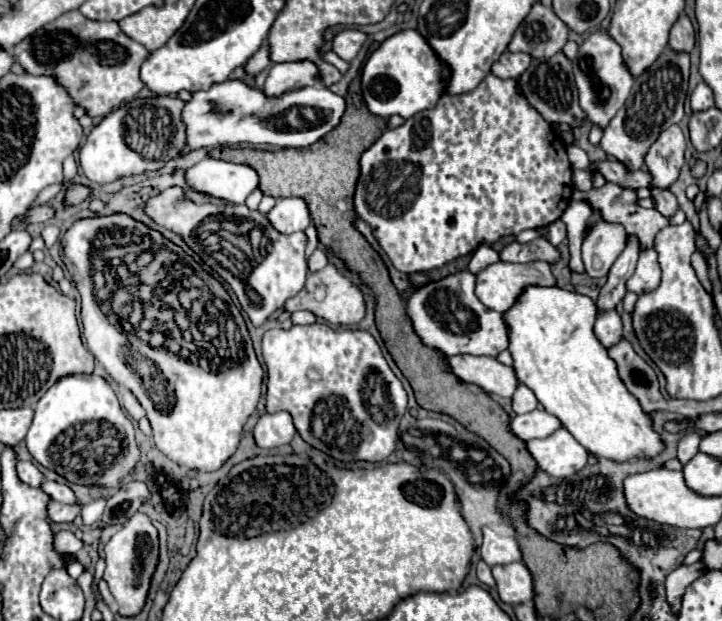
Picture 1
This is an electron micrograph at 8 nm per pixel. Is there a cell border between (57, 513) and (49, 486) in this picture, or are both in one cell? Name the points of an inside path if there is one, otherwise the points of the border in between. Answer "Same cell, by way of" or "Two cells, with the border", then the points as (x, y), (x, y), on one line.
Two cells, with the border (51, 500), (57, 501), (58, 503), (68, 504), (69, 506), (76, 506), (77, 504), (79, 504)

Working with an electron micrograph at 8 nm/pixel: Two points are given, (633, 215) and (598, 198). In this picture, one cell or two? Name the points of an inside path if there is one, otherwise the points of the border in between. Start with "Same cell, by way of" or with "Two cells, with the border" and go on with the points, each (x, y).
Same cell, by way of (631, 221), (614, 212)

